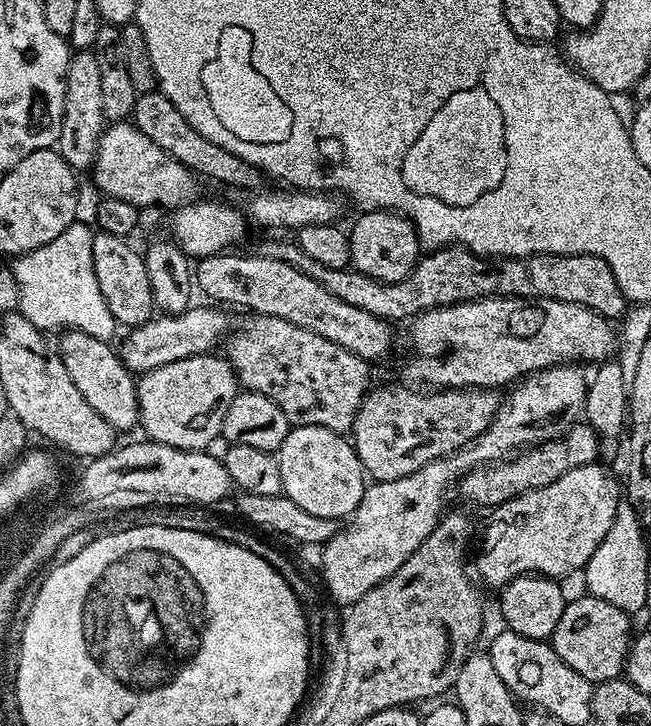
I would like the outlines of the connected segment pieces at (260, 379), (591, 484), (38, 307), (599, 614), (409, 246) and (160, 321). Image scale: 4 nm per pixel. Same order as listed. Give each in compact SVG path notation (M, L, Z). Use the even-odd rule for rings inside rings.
M249 315L240 329L233 331L226 340L226 363L232 369L241 389L266 394L286 414L292 426L322 426L331 432L351 433L352 423L370 391L369 365L362 359L318 334L294 326L282 318Z
M603 463L578 466L562 478L550 482L545 488L524 492L518 497L499 505L491 513L492 521L484 528L484 545L480 548L480 561L476 568L480 576L493 590L499 590L520 576L548 576L565 578L571 572L579 573L588 559L598 549L614 522L615 511L622 499L622 484L602 466Z
M74 222L54 242L24 253L11 265L19 288L17 309L45 334L72 329L108 342L118 325L110 306L106 306L106 298L102 298L98 274L94 274L93 229L80 223Z
M581 595L577 600L569 599L565 603L562 618L558 618L558 626L554 626L550 637L552 649L556 651L558 658L562 658L562 662L566 662L566 666L570 666L570 670L582 674L582 678L586 678L594 686L605 684L608 680L621 679L628 662L628 649L634 639L632 624L628 621L631 620L629 613L612 606L610 602L600 601L598 597Z
M360 212L357 217L352 228L347 229L351 267L379 283L405 280L422 255L422 245L412 221L395 212Z
M191 306L176 316L160 314L147 320L141 328L131 329L127 333L128 337L120 346L118 344L120 360L131 373L143 374L182 358L215 353L219 349L216 347L225 343L230 327L228 328L228 316L223 312L225 309L220 306L210 307L214 308Z

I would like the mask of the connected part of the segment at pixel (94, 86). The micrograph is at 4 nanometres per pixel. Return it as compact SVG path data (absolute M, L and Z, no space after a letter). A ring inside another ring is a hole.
M77 51L69 59L68 73L64 79L64 113L58 151L60 156L77 173L87 173L96 162L96 151L100 135L104 133L106 121L102 110L102 70L98 70L98 56L95 51Z

